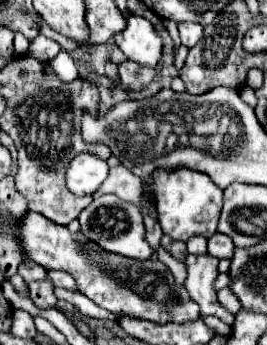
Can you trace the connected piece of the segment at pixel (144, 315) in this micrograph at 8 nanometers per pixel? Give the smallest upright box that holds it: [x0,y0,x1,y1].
[20,213,200,321]

